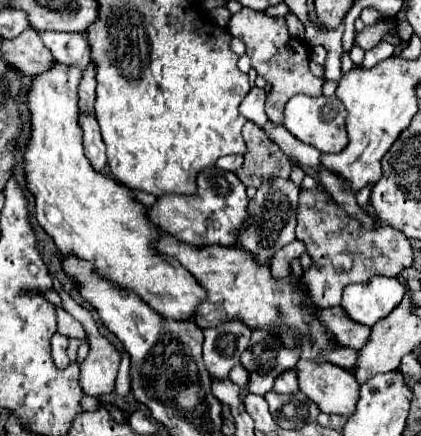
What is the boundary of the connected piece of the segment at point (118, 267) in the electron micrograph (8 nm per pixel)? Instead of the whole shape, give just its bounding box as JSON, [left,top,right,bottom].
[24,64,206,322]

